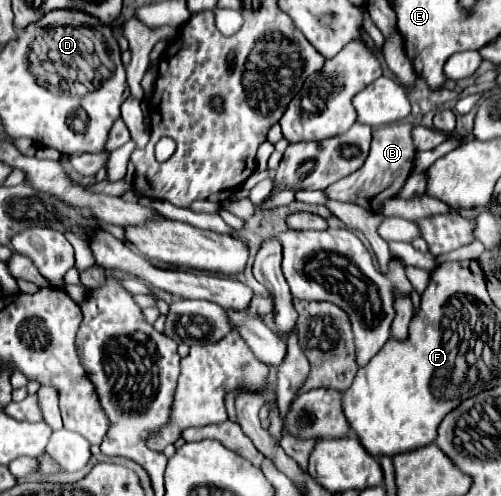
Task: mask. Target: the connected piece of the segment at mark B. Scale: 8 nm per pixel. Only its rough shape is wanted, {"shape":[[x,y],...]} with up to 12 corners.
{"shape":[[411,123],[375,129],[363,167],[323,189],[377,213],[413,169]]}

